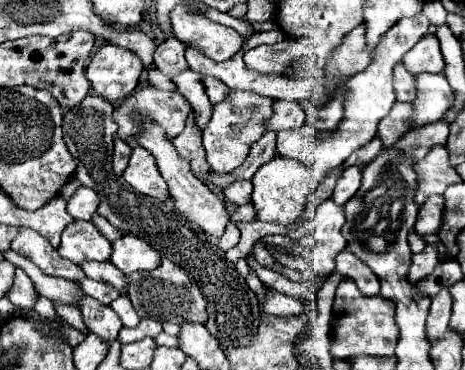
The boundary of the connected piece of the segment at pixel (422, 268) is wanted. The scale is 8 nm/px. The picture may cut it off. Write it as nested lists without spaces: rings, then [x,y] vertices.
[[[426,244],[426,248],[418,254],[414,254],[414,260],[412,260],[412,266],[410,266],[410,282],[420,282],[422,278],[430,276],[432,270],[440,264],[440,258],[438,258],[438,246],[434,244]]]

